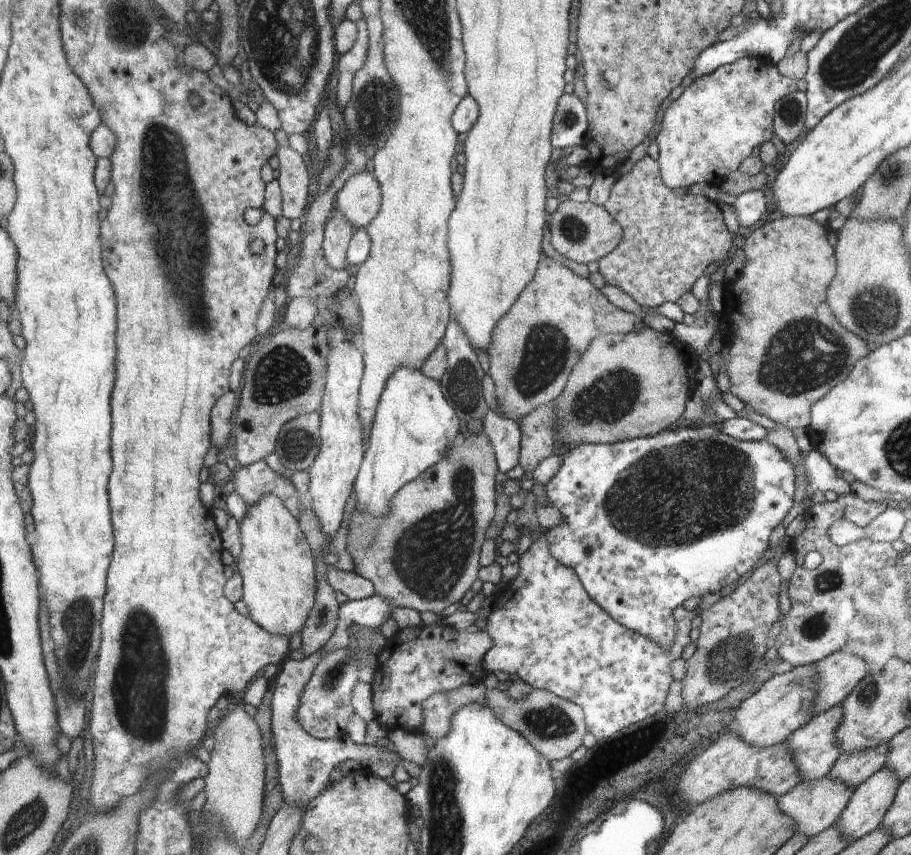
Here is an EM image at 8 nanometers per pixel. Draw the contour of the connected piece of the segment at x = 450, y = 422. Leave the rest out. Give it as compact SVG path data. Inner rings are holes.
M399 366L395 372L392 372L390 380L388 380L386 388L384 388L382 396L379 398L378 408L374 416L374 424L372 424L370 428L370 437L368 438L369 445L364 457L363 466L360 469L359 477L356 478L356 509L360 509L364 512L371 512L373 515L387 515L388 513L391 513L392 500L394 500L394 496L398 494L399 490L402 489L404 485L414 481L416 477L422 475L426 469L430 469L431 466L434 466L438 464L440 460L443 460L443 458L447 456L448 452L450 452L450 446L452 446L452 442L454 442L455 438L458 437L459 434L459 418L456 416L456 411L452 406L450 406L450 404L448 404L446 398L444 398L444 393L442 392L440 383L435 379L428 378L420 369L411 369L410 367Z

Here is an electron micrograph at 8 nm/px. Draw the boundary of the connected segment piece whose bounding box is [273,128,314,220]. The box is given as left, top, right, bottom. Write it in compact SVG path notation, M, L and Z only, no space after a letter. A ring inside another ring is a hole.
M276 129L274 132L278 140L278 172L280 192L282 197L282 214L290 220L303 218L308 204L308 194L313 193L314 187L308 182L308 170L302 155L291 149L286 132Z

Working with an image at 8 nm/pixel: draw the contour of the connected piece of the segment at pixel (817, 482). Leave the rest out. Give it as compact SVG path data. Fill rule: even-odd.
M812 449L805 456L805 469L810 487L806 498L810 497L814 490L834 490L836 494L850 492L850 484L836 474L836 469L819 450Z

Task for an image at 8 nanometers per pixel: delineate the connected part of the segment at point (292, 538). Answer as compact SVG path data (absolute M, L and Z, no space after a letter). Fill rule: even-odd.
M268 493L254 505L248 505L248 514L240 524L243 551L235 568L245 580L244 596L249 617L273 635L292 636L306 626L307 618L314 608L318 588L318 568L314 568L314 552L307 535L298 528L298 522L283 500Z

